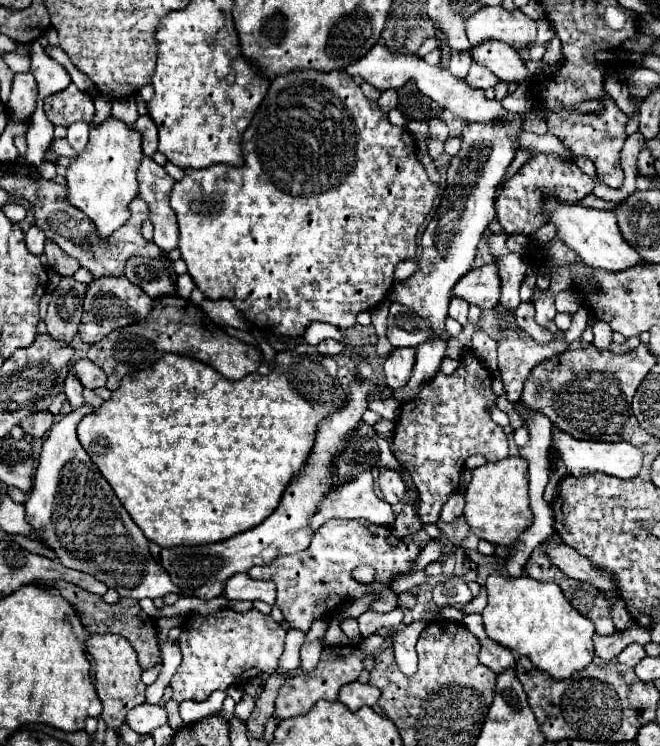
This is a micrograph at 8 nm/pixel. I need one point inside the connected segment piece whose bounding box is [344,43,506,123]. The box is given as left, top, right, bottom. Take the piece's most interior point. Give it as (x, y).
(380, 68)

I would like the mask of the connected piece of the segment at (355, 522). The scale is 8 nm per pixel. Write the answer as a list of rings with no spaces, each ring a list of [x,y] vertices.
[[[330,519],[326,521],[312,537],[312,543],[306,551],[280,557],[268,567],[252,567],[248,575],[252,579],[272,579],[278,585],[278,599],[276,605],[282,609],[284,619],[290,621],[294,629],[300,629],[308,633],[314,619],[320,617],[332,617],[336,609],[342,607],[348,599],[358,599],[366,595],[370,589],[380,593],[382,597],[374,601],[374,611],[388,613],[396,607],[396,595],[388,589],[386,583],[374,583],[372,587],[362,587],[352,579],[352,569],[358,565],[370,565],[376,569],[378,579],[392,579],[394,575],[406,575],[414,559],[420,553],[420,547],[410,541],[400,541],[398,547],[390,547],[386,543],[386,537],[390,533],[390,527],[374,525],[364,519]]]

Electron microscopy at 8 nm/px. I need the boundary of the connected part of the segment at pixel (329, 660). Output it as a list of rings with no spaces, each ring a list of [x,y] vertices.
[[[370,635],[368,639],[364,639],[362,649],[360,647],[324,647],[322,657],[318,661],[318,667],[310,673],[302,673],[298,677],[288,679],[288,683],[284,683],[284,687],[280,687],[280,695],[276,697],[276,709],[274,709],[274,717],[284,721],[296,715],[304,715],[308,713],[316,701],[326,699],[326,701],[336,701],[338,699],[338,691],[342,685],[352,683],[358,679],[362,667],[362,659],[364,655],[374,655],[378,653],[378,649],[382,647],[384,637],[380,635]]]

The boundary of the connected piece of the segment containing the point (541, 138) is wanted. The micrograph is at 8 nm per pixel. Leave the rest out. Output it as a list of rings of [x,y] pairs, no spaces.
[[[522,131],[520,133],[520,147],[528,147],[532,145],[534,147],[534,153],[556,153],[556,155],[562,155],[566,159],[572,159],[572,153],[568,149],[562,147],[560,139],[546,133],[546,135],[534,135],[534,133],[528,133],[528,131]]]

